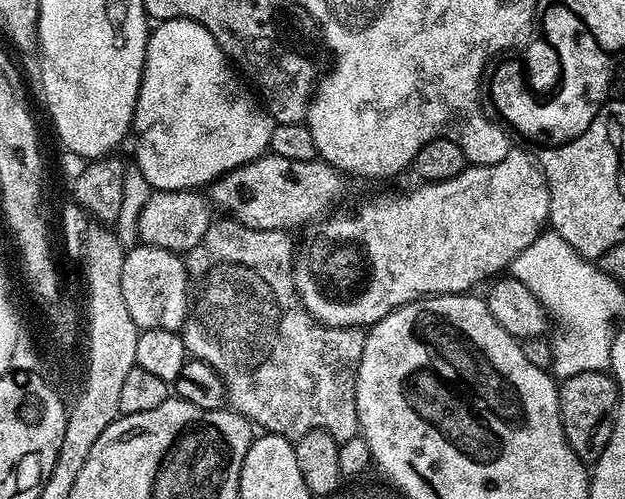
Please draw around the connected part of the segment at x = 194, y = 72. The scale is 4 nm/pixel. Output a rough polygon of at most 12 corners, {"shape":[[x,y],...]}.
{"shape":[[152,27],[133,113],[153,190],[262,157],[274,125],[215,36]]}

